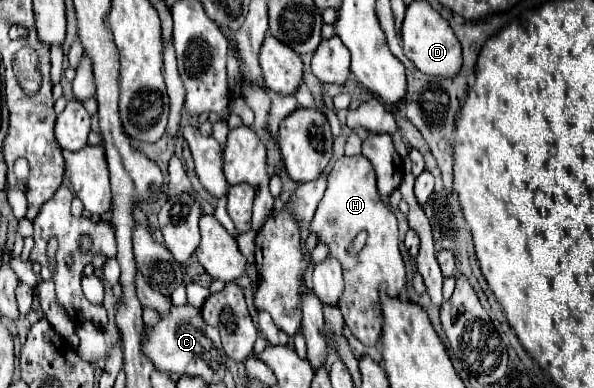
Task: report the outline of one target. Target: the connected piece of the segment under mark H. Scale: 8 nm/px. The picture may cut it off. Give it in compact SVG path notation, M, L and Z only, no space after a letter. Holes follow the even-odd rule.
M363 154L343 156L333 164L325 196L321 198L311 222L311 232L317 234L317 238L329 248L329 256L337 258L343 266L345 292L339 306L347 328L365 346L375 344L381 336L379 286L385 282L387 292L391 296L399 296L405 286L405 266L399 252L397 220L383 204L375 186L375 170L371 170L371 162L367 162ZM361 230L367 232L367 244L357 258L349 258L347 246Z

